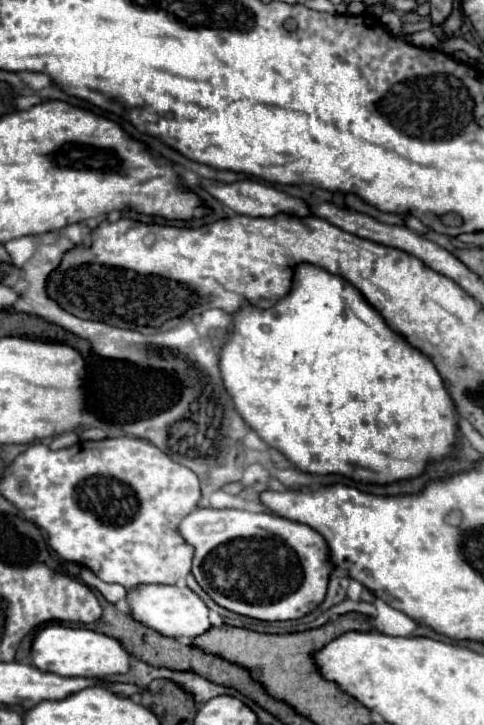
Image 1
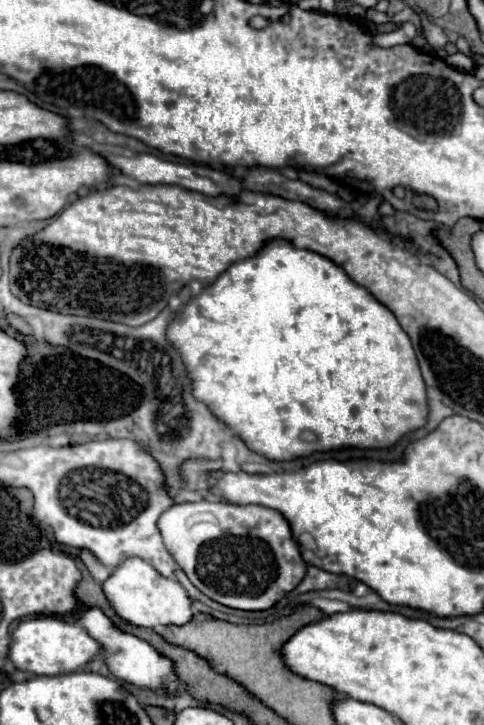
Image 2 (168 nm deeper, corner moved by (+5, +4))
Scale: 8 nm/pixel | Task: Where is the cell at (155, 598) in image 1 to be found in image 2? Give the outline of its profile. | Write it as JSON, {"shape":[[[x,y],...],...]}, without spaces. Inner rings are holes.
{"shape":[[[128,558],[120,562],[120,566],[116,566],[112,574],[102,582],[102,590],[110,606],[116,610],[116,614],[136,626],[144,628],[156,628],[168,624],[182,626],[192,618],[192,602],[186,590],[178,582],[158,574],[142,558]]]}

